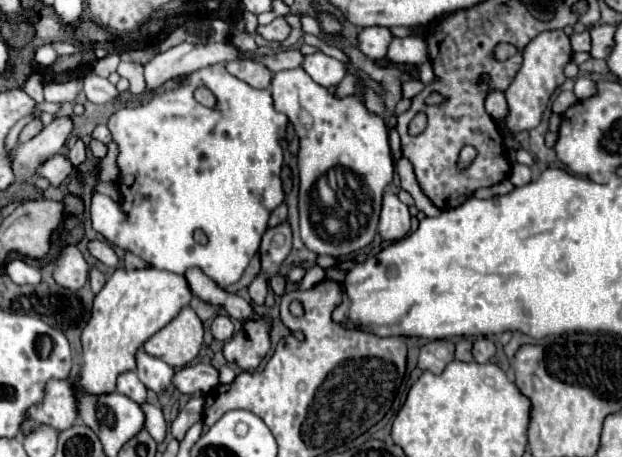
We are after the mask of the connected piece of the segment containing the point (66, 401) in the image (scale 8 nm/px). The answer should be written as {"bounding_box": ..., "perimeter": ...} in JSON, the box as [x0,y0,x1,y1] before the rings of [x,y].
{"bounding_box":[22,381,78,433],"perimeter":[[[50,381],[46,385],[44,403],[30,407],[28,419],[22,423],[22,433],[34,429],[40,423],[46,423],[58,431],[64,431],[74,425],[78,417],[76,407],[76,389],[72,389],[70,381]]]}

